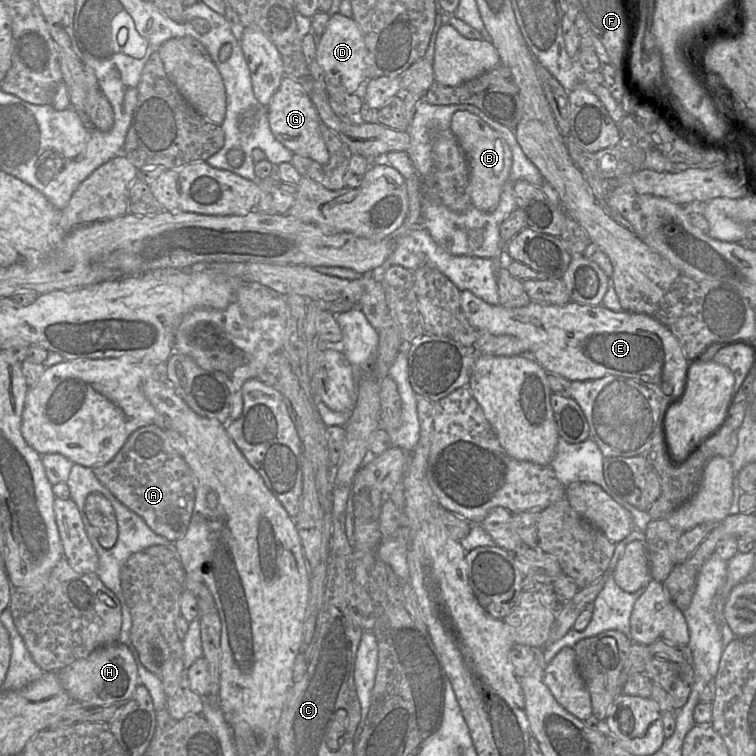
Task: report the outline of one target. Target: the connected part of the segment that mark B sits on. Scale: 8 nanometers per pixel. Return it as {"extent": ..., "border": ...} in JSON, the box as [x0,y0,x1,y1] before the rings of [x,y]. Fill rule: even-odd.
{"extent":[450,111,512,212],"border":[[[457,111],[453,114],[450,130],[468,160],[472,205],[480,211],[493,212],[498,207],[503,187],[511,171],[512,152],[509,145],[497,131],[468,111]]]}

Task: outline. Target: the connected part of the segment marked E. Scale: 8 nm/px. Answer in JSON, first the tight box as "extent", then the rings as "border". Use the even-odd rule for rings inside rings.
{"extent":[460,290,689,404],"border":[[[468,290],[461,291],[460,310],[470,325],[479,332],[492,335],[510,335],[519,338],[537,361],[548,373],[562,376],[569,381],[600,379],[607,375],[624,376],[635,380],[658,395],[668,398],[667,404],[680,402],[686,382],[689,361],[677,338],[661,322],[642,313],[612,311],[602,305],[591,306],[569,301],[567,304],[550,305],[531,301],[527,306],[506,308],[491,305]]]}

